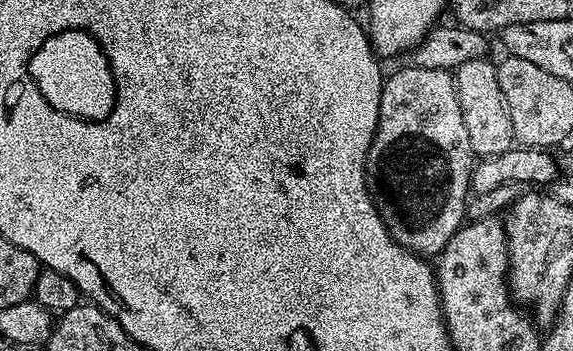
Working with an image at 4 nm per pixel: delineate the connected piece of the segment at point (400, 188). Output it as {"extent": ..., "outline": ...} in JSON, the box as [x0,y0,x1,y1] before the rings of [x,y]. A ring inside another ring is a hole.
{"extent":[365,65,474,257],"outline":[[[405,65],[402,71],[382,82],[379,121],[367,153],[365,180],[371,201],[395,242],[422,257],[440,255],[447,241],[466,222],[465,202],[471,196],[474,166],[467,125],[463,125],[463,109],[459,109],[457,84],[450,72],[438,67],[423,69]]]}

